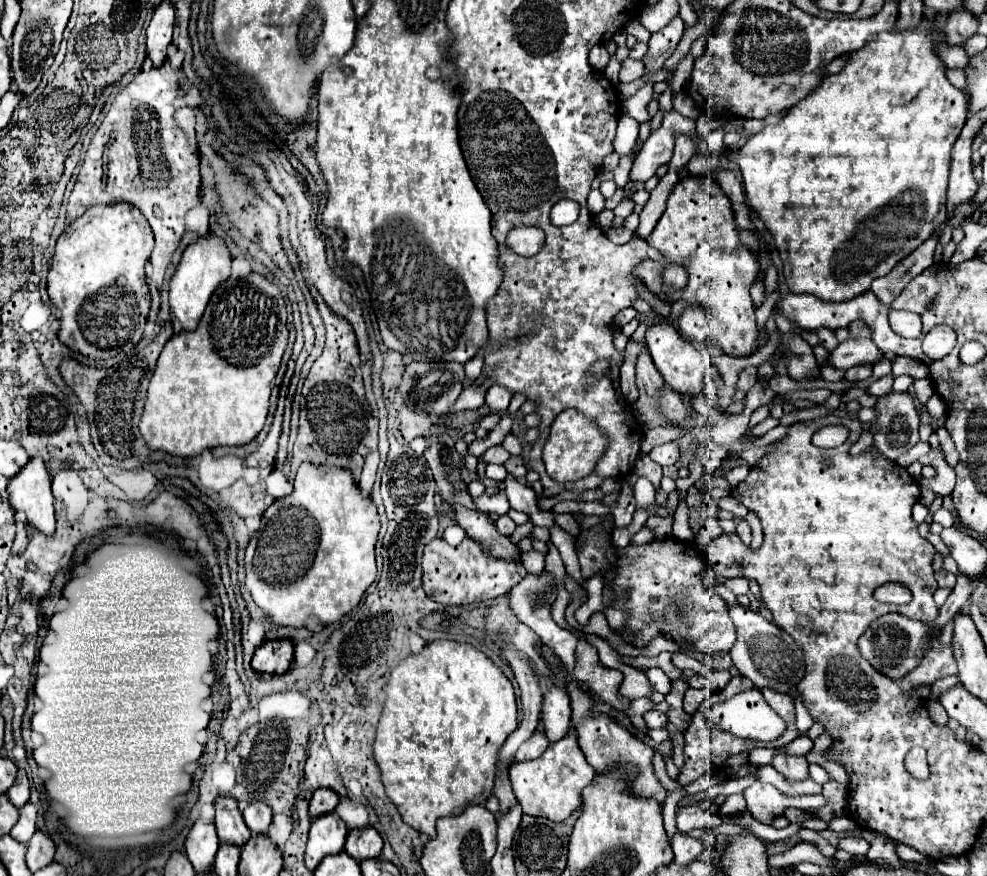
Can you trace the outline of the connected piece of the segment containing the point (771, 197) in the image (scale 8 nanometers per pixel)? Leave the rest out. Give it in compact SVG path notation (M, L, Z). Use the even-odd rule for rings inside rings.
M920 24L910 30L892 28L888 32L880 32L872 42L852 52L846 60L846 66L838 74L824 76L822 82L804 100L790 106L776 126L768 126L760 134L752 136L742 146L740 152L730 152L728 156L730 162L736 162L742 168L750 208L758 214L758 218L764 222L764 226L774 238L774 246L780 252L780 258L784 262L782 274L792 290L808 292L826 302L852 300L854 296L870 290L872 280L886 276L902 260L902 256L908 256L912 250L916 250L924 240L928 240L936 232L940 224L946 222L946 188L948 188L952 146L958 140L960 130L966 122L968 98L946 78L948 66L936 54L936 46L944 42L946 42L946 32L942 28L934 30L934 24Z

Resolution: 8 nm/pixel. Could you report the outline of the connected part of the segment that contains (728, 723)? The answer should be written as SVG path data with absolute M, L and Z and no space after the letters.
M750 688L746 692L740 692L740 694L732 696L730 700L714 704L710 708L708 716L706 716L706 722L716 726L716 728L720 728L720 730L724 730L724 732L734 734L734 736L750 738L750 740L764 740L764 742L776 740L786 730L784 720L764 702L764 698L762 698L758 688Z

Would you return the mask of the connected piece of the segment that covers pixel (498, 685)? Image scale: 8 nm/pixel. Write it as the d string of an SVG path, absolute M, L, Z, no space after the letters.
M436 640L418 656L412 654L394 668L382 696L384 710L374 740L374 758L382 770L386 794L408 826L434 838L438 818L458 816L466 806L474 802L484 804L492 794L498 750L518 728L518 706L512 682L470 644Z

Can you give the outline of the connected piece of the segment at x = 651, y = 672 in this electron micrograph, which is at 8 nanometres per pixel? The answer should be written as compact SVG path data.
M648 668L646 676L648 676L648 680L652 682L654 690L658 690L660 694L666 696L666 694L672 690L672 680L670 680L660 668Z

